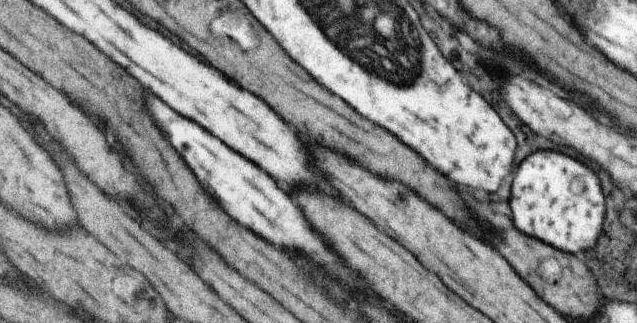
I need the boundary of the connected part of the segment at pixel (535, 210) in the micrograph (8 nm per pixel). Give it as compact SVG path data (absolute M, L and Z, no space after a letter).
M535 152L517 166L517 172L511 182L509 208L511 208L511 222L517 230L523 230L523 234L539 239L549 246L555 246L559 250L567 250L571 254L583 252L595 244L601 232L603 214L605 214L603 194L595 174L589 168L585 168L581 162L570 156L559 156L557 152Z

